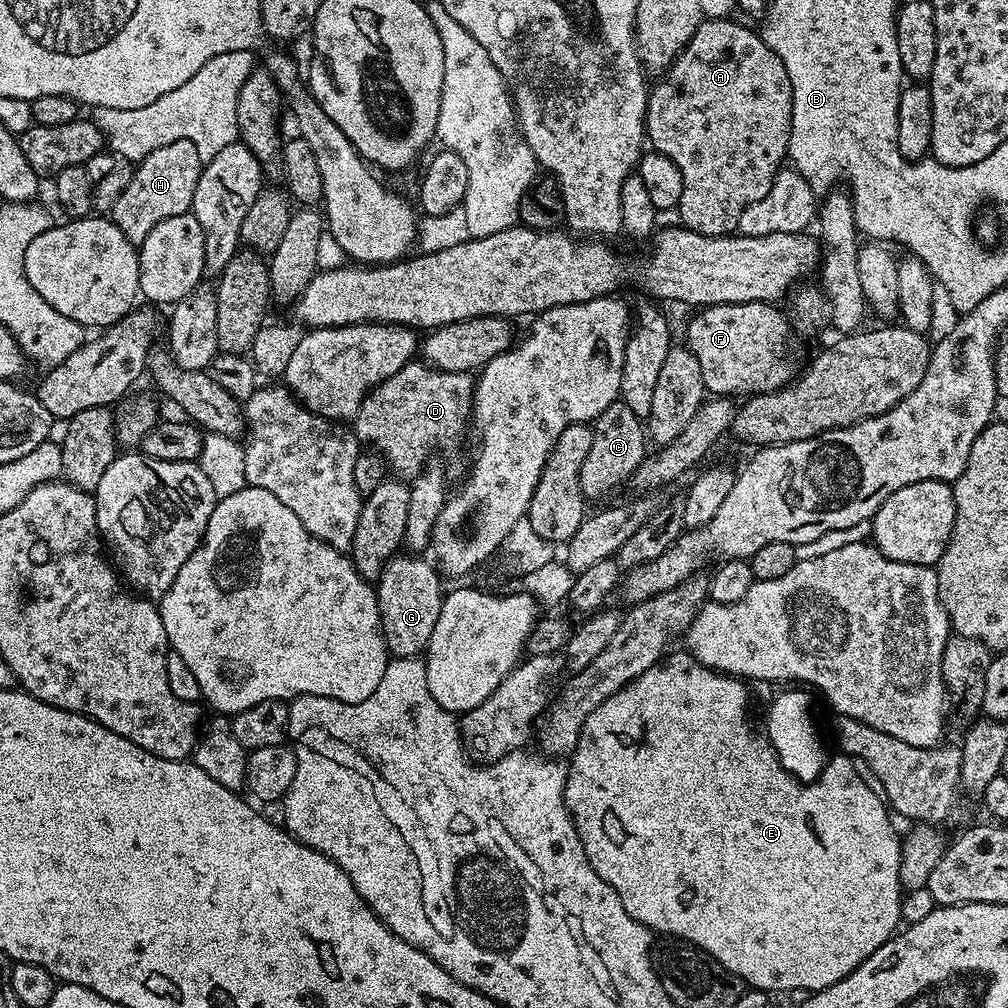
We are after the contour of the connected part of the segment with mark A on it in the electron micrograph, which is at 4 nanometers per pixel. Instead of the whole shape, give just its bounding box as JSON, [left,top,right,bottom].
[646,18,792,236]

